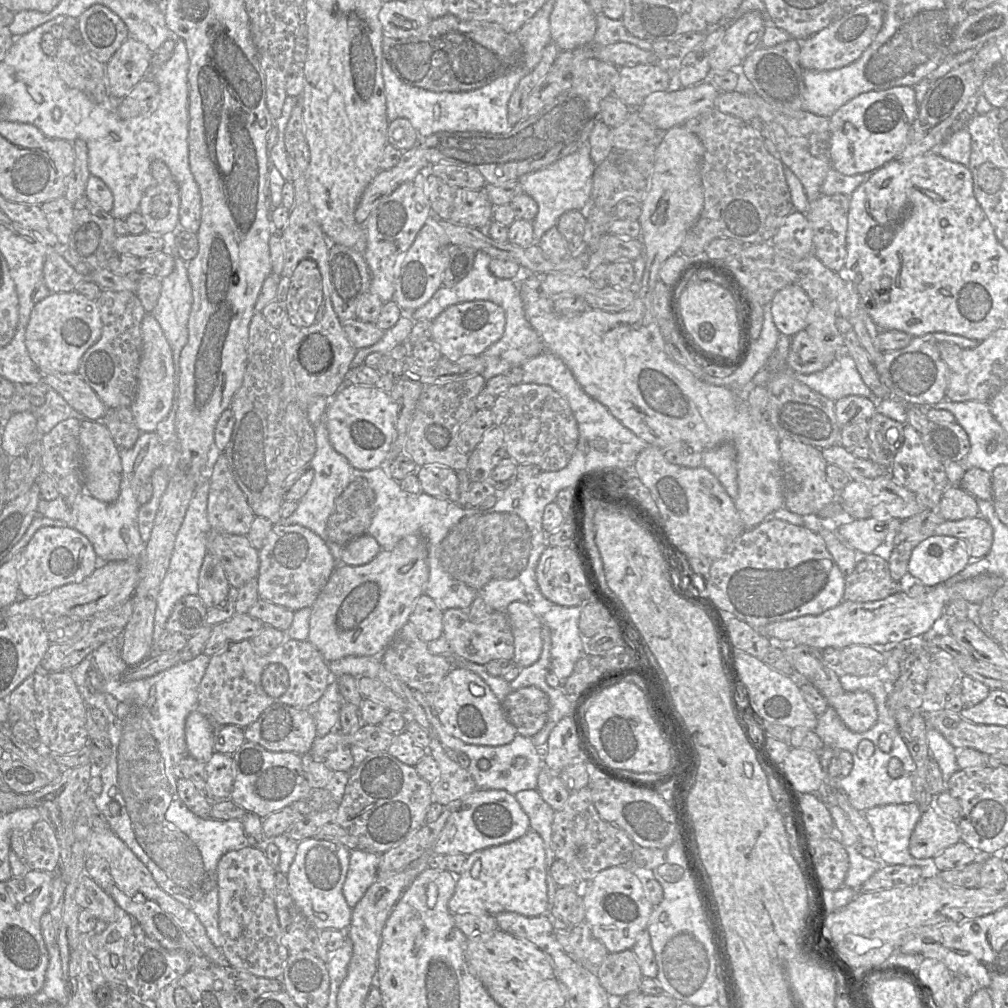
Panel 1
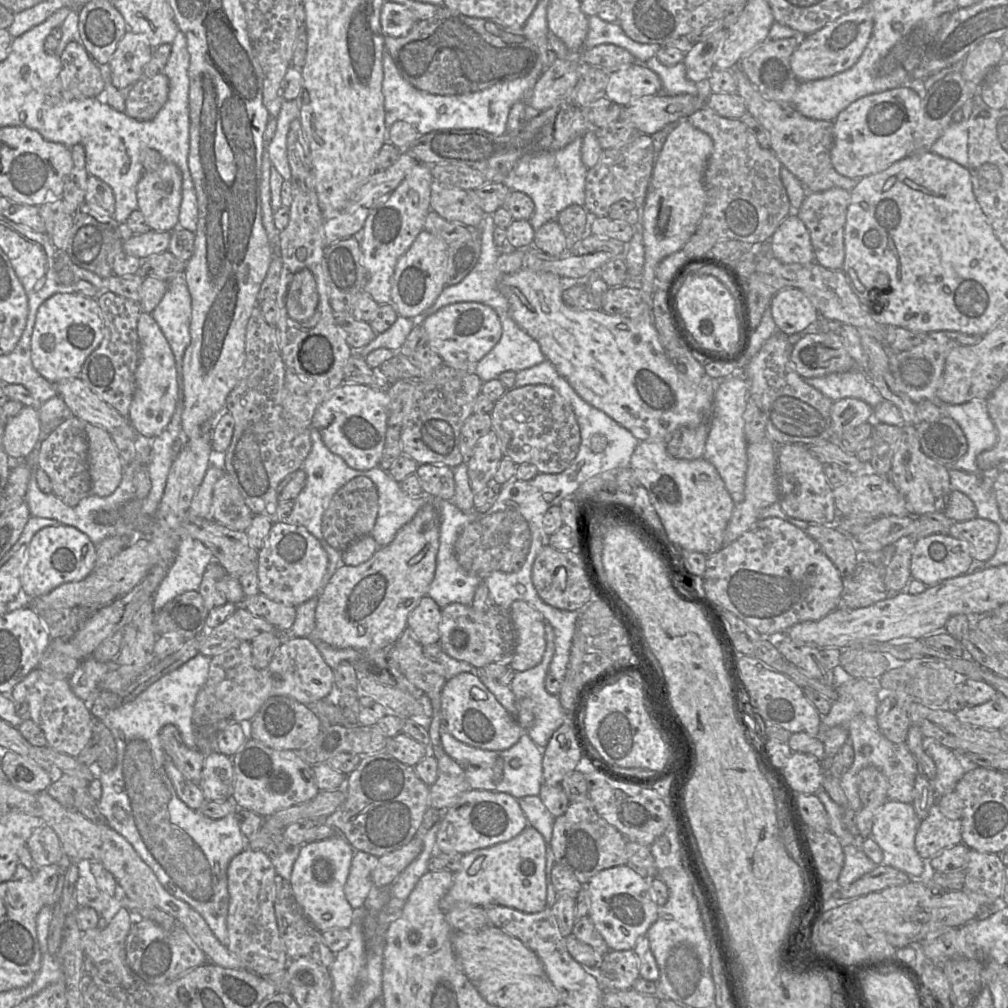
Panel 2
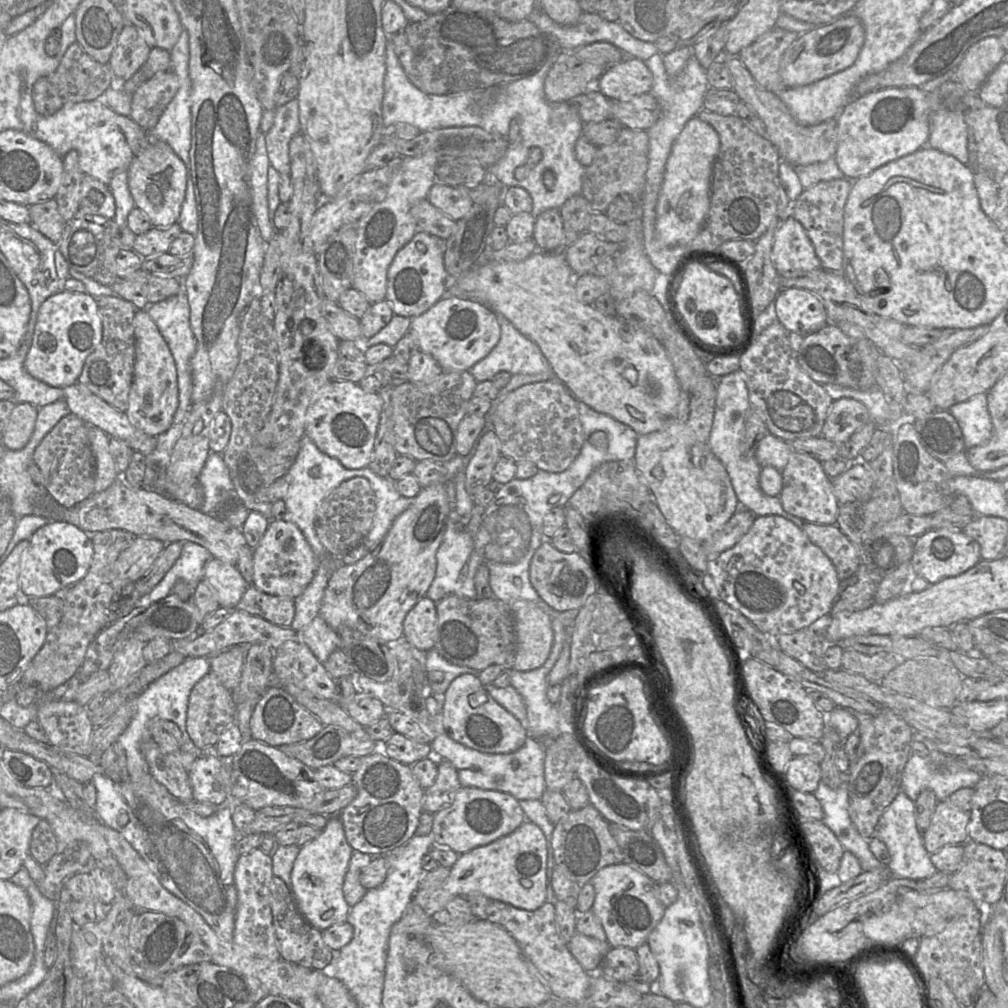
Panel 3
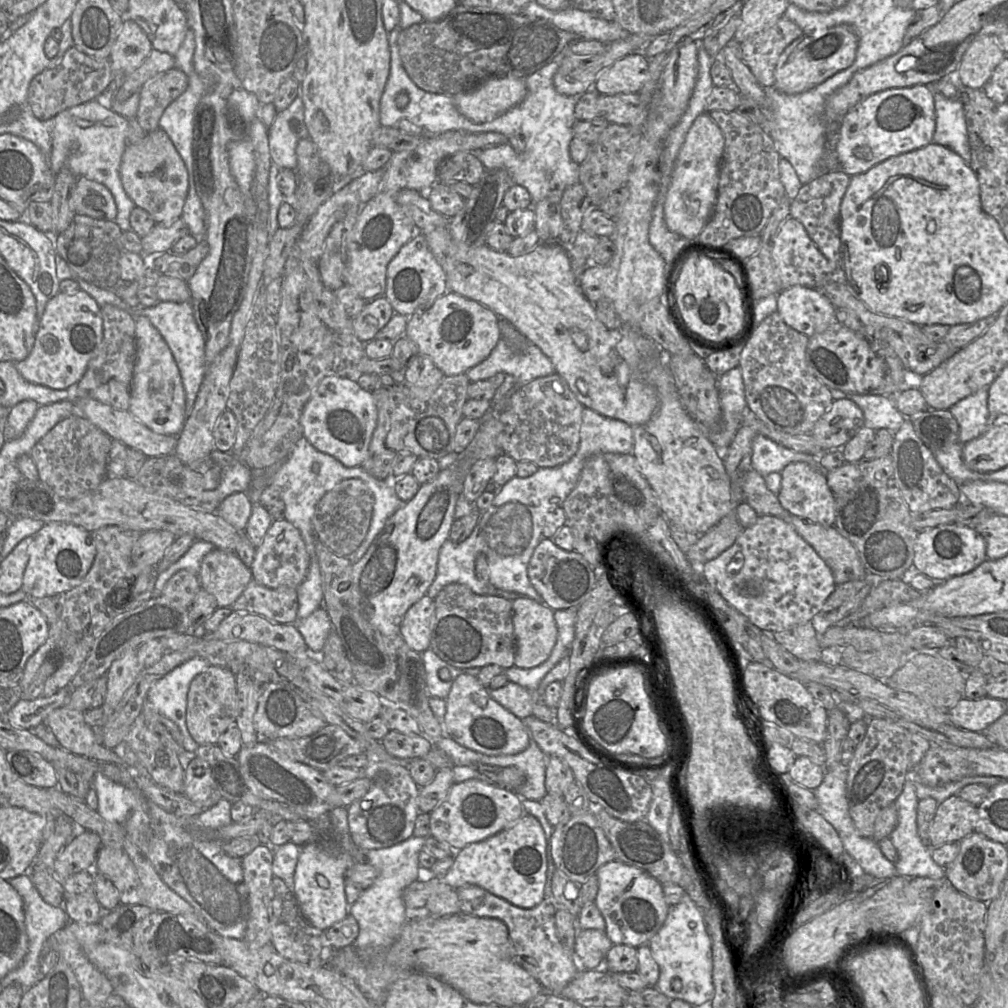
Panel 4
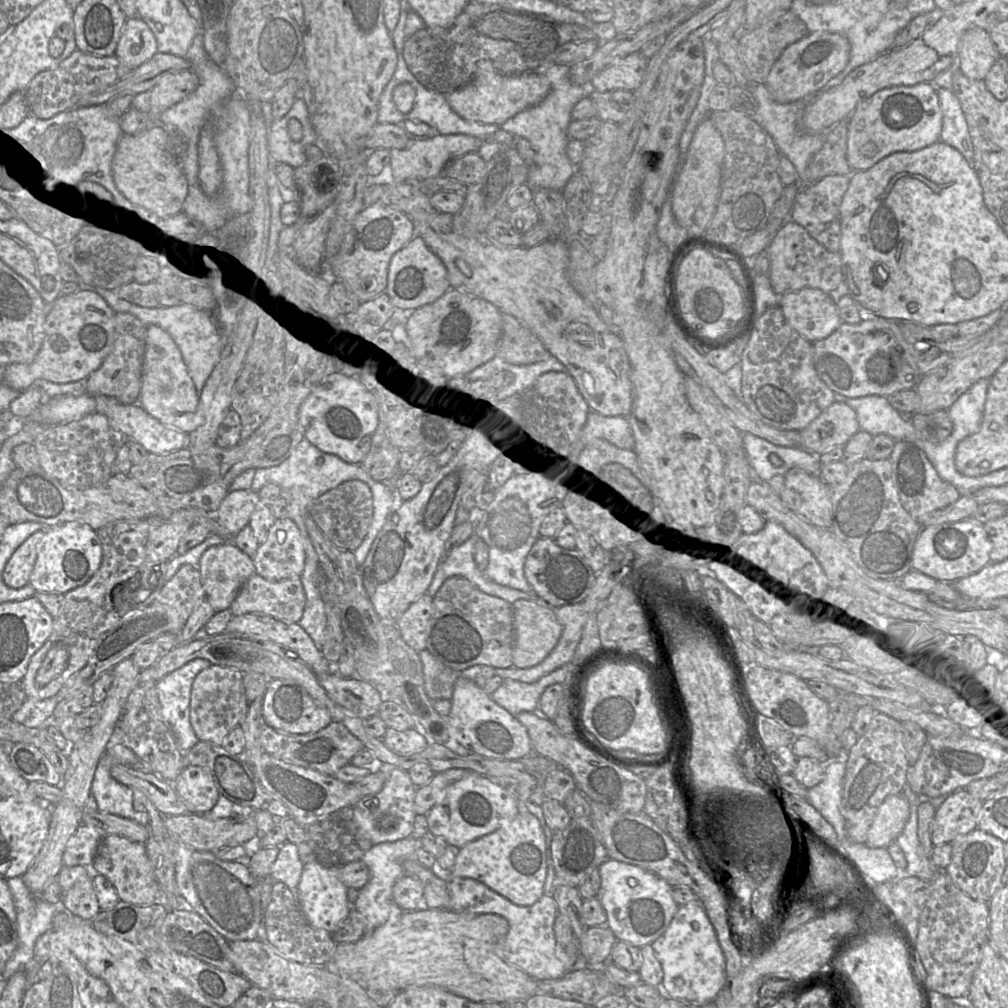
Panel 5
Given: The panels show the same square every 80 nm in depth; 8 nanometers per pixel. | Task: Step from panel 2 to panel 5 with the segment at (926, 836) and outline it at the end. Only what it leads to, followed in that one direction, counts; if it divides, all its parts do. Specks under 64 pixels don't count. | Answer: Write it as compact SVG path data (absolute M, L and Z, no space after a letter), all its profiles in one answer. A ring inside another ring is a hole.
M959 789L945 797L937 808L931 823L931 840L934 846L951 843L957 837L978 827L983 801L966 789Z

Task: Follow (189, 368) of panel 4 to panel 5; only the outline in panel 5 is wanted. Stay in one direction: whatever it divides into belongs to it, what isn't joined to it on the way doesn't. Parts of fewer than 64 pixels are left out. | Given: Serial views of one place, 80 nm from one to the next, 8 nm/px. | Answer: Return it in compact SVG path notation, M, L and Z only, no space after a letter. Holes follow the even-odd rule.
M80 283L78 286L81 290L92 291L100 295L113 311L129 313L145 325L155 325L167 332L177 345L195 389L200 393L223 347L223 333L220 332L206 311L188 304L142 307L117 297L112 290L90 286L85 283Z

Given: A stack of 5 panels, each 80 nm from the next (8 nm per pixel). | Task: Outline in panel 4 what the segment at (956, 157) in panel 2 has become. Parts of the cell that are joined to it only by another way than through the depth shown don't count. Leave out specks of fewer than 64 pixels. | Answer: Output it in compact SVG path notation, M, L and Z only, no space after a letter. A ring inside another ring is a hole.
M934 92L934 103L936 127L933 142L953 150L969 165L971 153L962 102Z

